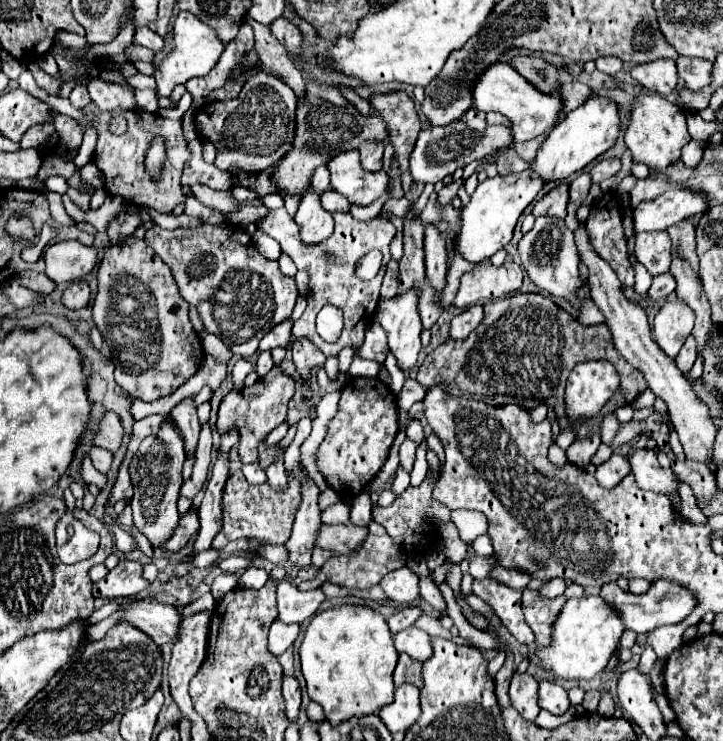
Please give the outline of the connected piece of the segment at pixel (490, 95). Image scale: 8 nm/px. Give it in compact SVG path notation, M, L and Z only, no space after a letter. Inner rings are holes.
M494 63L492 67L488 67L474 85L472 95L476 109L484 113L498 111L512 121L516 141L530 141L540 137L542 133L548 133L558 123L562 111L562 99L558 95L542 93L540 89L530 85L520 73L516 73L508 63Z

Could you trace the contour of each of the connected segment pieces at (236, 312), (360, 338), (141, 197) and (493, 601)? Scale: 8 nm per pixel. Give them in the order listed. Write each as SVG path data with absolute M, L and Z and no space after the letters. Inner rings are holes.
M204 223L198 229L162 229L154 225L146 231L144 241L170 267L184 301L196 305L204 331L222 339L234 355L252 357L262 331L266 335L270 327L292 315L298 297L294 279L280 273L278 261L262 257L254 249L252 237L238 225Z
M282 207L276 209L276 211L270 211L266 215L266 219L260 223L260 229L280 244L282 253L286 253L286 255L291 257L298 270L306 270L308 271L308 275L310 275L308 295L306 295L308 307L306 307L304 315L298 321L294 321L292 339L290 341L306 337L326 357L336 357L342 347L354 347L358 351L362 347L362 343L364 343L366 329L368 329L368 325L374 319L374 309L376 309L378 299L380 299L378 291L380 291L380 285L382 285L386 263L390 261L390 249L388 249L388 245L390 245L394 233L396 233L396 227L390 221L384 221L380 217L374 217L370 221L356 221L350 213L336 211L334 213L334 233L332 233L332 237L326 239L326 241L322 241L322 245L304 247L304 244L299 239L298 226L286 209ZM370 249L380 249L382 251L382 255L384 255L382 269L380 269L380 273L374 279L360 281L352 273L352 269L354 269L356 261L360 257L364 257ZM324 305L336 305L344 313L344 329L342 329L342 335L338 337L338 341L334 345L322 341L322 337L316 333L316 325L314 325L316 313Z
M94 103L82 107L82 113L86 115L86 119L80 121L82 131L88 129L88 121L92 121L94 129L98 131L98 143L96 143L92 161L102 171L104 189L110 195L120 195L128 203L138 205L138 207L148 205L148 207L156 209L158 213L172 213L172 209L178 203L186 201L186 197L182 193L182 185L180 185L180 175L182 175L184 163L190 159L190 151L186 149L186 141L182 137L182 123L178 119L164 119L154 113L146 113L142 109L132 109L132 111L124 113L124 117L128 121L128 131L124 135L112 135L108 131L110 113L100 111ZM154 137L166 137L166 161L162 167L162 175L158 179L152 179L144 169L146 151Z
M474 581L472 593L492 607L492 611L508 629L508 633L512 633L520 643L524 645L534 643L534 633L526 625L522 615L522 605L520 605L522 591L506 589L506 585L496 585L496 581Z

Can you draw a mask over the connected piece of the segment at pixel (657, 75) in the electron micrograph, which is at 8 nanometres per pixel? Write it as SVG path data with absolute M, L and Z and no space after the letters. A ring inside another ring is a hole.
M658 59L658 61L652 61L652 63L636 65L630 71L630 75L644 89L650 89L650 91L654 91L662 97L672 95L674 89L676 89L676 81L678 81L676 63L672 59Z

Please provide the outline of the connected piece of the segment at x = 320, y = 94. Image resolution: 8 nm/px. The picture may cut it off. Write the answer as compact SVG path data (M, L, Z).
M306 83L308 91L306 97L298 103L296 111L296 139L286 153L282 161L278 161L276 171L272 175L272 181L278 183L288 193L304 195L310 189L310 173L314 173L316 167L326 165L330 157L336 157L338 153L358 149L358 145L366 139L384 141L388 139L388 125L378 115L376 109L372 109L368 115L362 115L348 99L344 99L334 87L326 83Z

